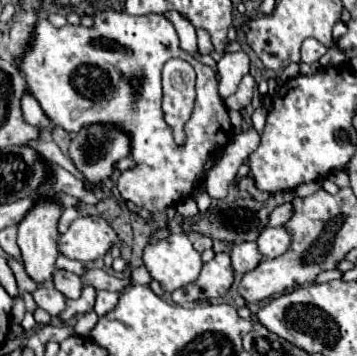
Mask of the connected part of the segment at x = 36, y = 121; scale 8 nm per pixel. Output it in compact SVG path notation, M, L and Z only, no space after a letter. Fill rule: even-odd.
M26 91L26 93L22 95L22 113L24 113L24 121L26 121L26 123L38 127L40 135L48 131L48 127L50 127L50 119L46 117L46 113L42 111L38 99L36 99L30 91Z

